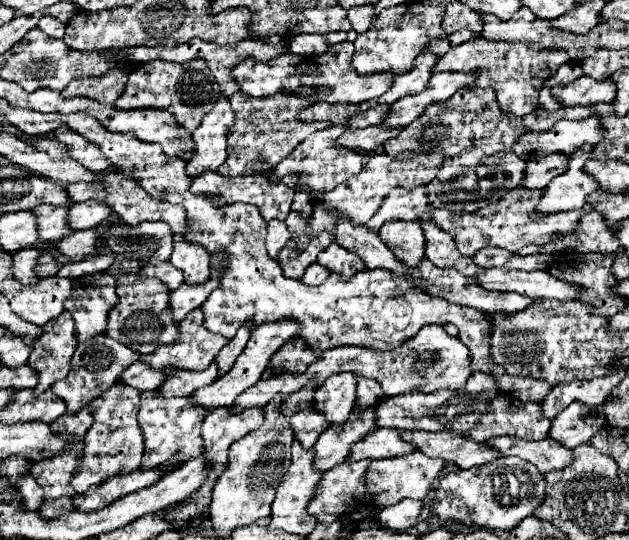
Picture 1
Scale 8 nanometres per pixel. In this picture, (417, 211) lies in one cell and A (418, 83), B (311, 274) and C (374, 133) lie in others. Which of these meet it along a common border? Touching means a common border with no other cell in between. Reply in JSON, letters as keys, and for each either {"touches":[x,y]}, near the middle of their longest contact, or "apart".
{"A":"apart","B":"apart","C":"apart"}

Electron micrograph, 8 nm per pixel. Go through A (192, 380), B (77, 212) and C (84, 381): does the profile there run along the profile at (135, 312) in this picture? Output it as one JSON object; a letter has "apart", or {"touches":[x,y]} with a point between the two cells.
{"A":"apart","B":"apart","C":{"touches":[123,343]}}

